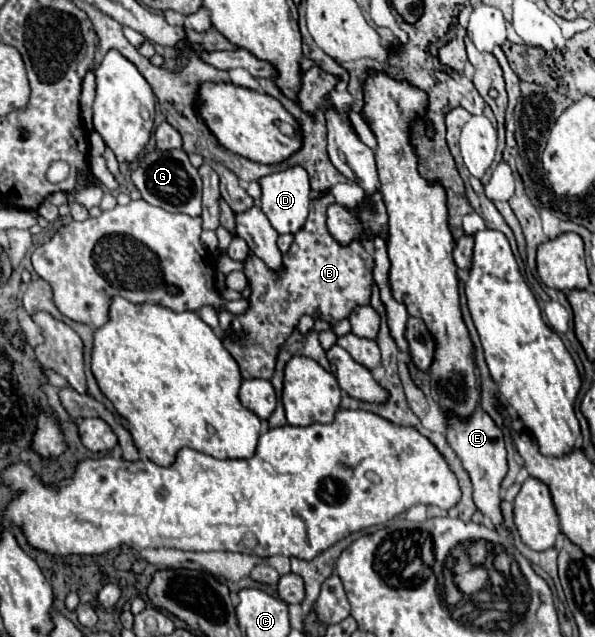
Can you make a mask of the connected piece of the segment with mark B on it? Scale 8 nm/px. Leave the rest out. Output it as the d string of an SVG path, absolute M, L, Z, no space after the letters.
M332 190L310 200L310 216L302 232L294 236L288 252L283 254L284 268L280 272L270 270L252 252L246 258L244 274L252 288L250 308L246 314L232 320L232 328L246 330L246 336L240 342L224 338L226 350L238 362L244 380L272 378L278 350L304 314L322 318L334 326L338 320L348 318L356 306L366 306L370 302L370 288L374 282L372 250L368 242L364 244L362 240L352 240L348 246L342 246L338 240L334 240L326 226L326 210L330 204L334 204Z

